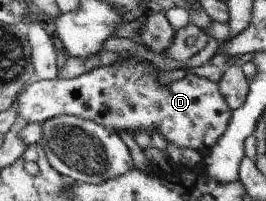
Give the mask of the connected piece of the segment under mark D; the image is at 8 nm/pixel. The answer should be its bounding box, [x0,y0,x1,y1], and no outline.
[16,51,231,155]

